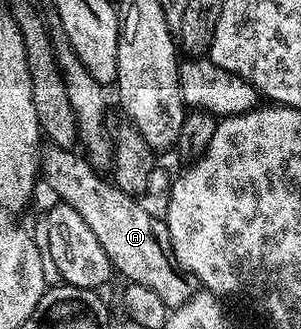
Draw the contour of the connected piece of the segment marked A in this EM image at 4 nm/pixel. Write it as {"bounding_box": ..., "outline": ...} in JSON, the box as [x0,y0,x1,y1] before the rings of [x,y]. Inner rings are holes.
{"bounding_box":[41,145,193,309],"outline":[[[54,145],[48,146],[48,148],[48,151],[46,148],[41,155],[42,182],[45,181],[51,186],[52,193],[56,195],[54,198],[58,202],[68,203],[70,207],[77,209],[77,213],[81,213],[81,217],[85,217],[85,225],[89,225],[89,229],[93,229],[93,234],[97,236],[97,241],[101,241],[101,249],[105,249],[112,268],[118,274],[120,271],[127,283],[145,285],[145,289],[157,293],[157,297],[161,297],[161,301],[165,301],[168,309],[181,307],[188,303],[193,294],[193,287],[188,276],[177,266],[175,257],[171,253],[169,229],[166,222],[160,216],[158,219],[157,216],[150,215],[139,204],[138,198],[125,193],[120,187],[112,185],[108,180],[108,184],[103,179],[99,179],[95,183],[96,168],[92,167],[82,154],[79,154],[80,156],[74,155],[76,153],[74,150]]]}

